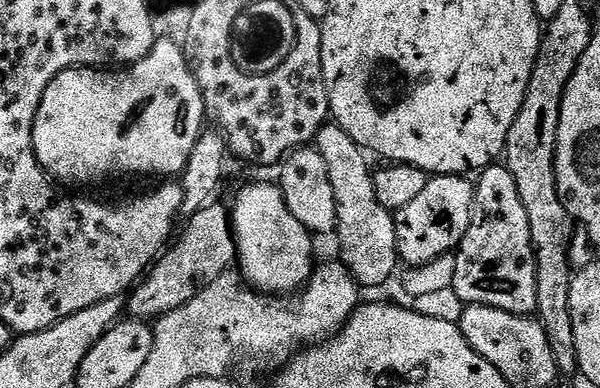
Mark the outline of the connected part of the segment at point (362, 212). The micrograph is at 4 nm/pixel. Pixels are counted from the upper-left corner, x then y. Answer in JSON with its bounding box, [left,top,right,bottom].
[315,123,399,287]

